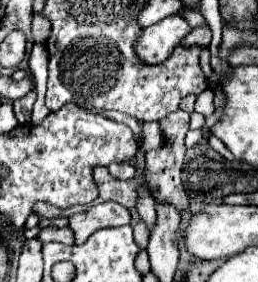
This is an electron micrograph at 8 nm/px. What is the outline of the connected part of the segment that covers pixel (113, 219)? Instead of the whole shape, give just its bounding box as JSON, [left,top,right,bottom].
[68,203,130,245]

